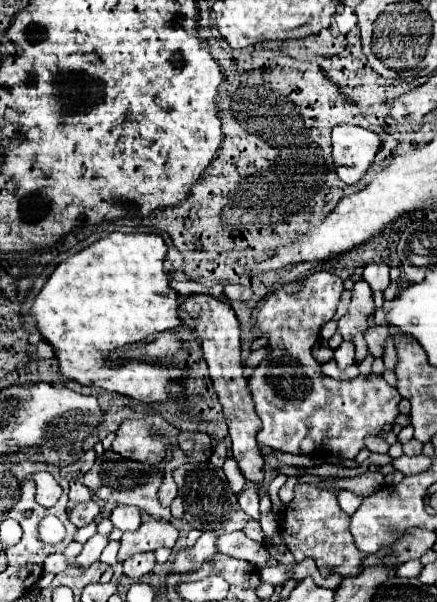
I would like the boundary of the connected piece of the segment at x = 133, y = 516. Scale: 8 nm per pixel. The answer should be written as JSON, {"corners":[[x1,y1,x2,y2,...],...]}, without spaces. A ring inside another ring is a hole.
{"corners":[[116,506,110,514,110,520,114,528,126,532,126,530,138,530,142,516,144,516,144,510,138,510,134,506]]}

